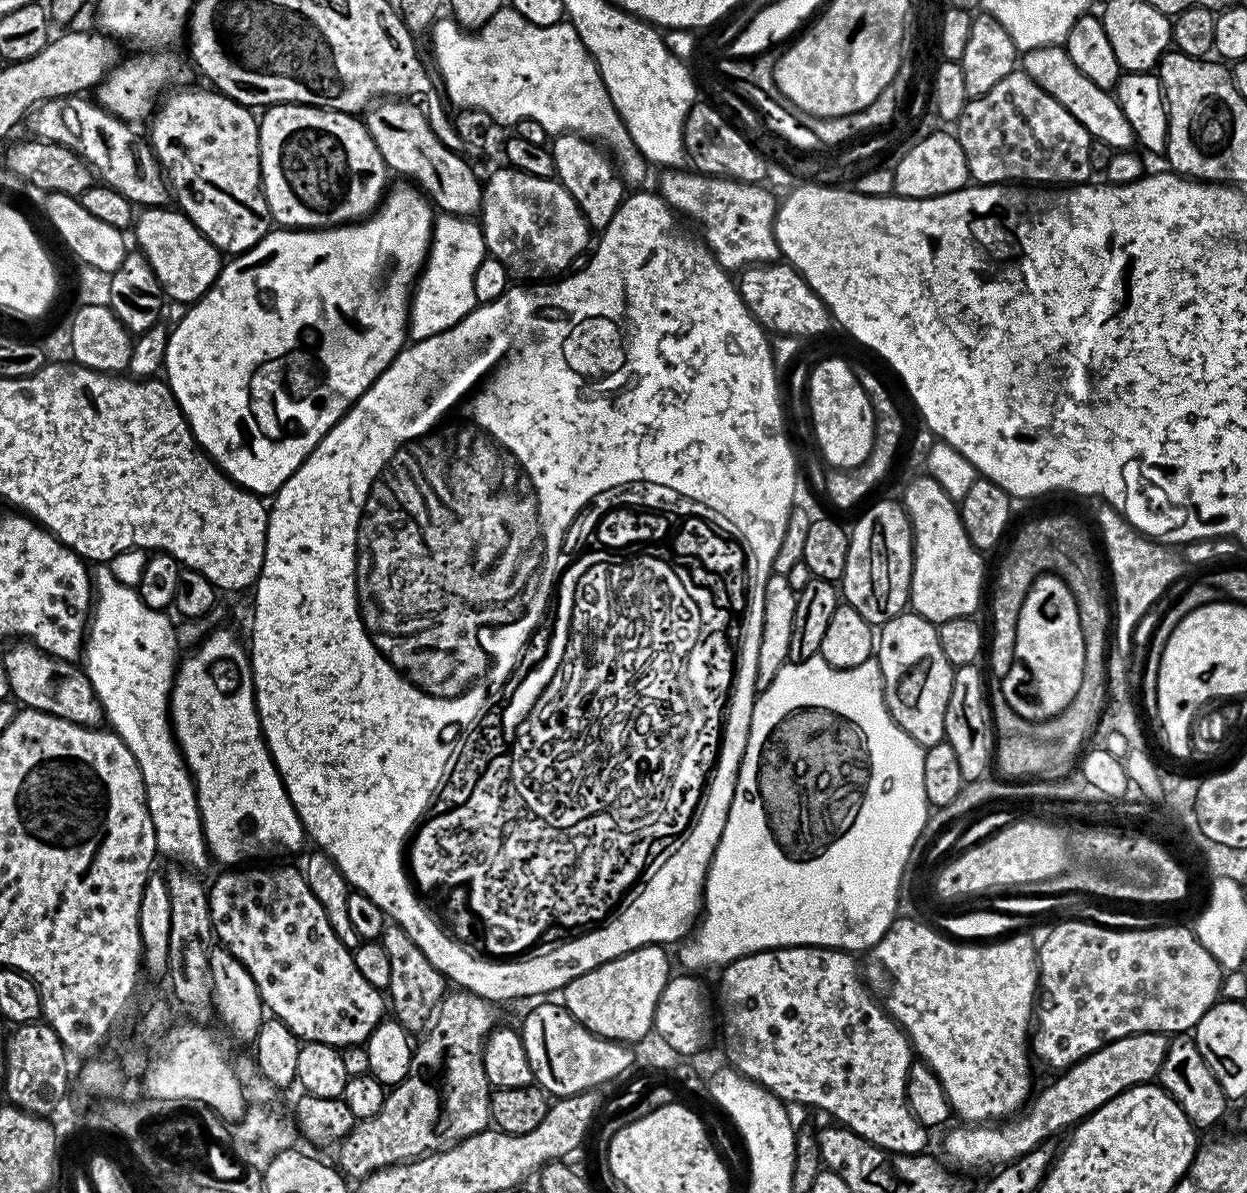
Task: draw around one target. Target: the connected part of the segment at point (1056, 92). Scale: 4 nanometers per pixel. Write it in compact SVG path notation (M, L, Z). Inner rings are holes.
M1045 44L1036 49L1027 50L1020 60L1021 69L1034 78L1052 97L1057 98L1062 106L1079 121L1095 141L1104 142L1114 150L1129 149L1135 143L1133 128L1126 121L1120 104L1107 90L1101 89L1073 65L1067 51L1056 44Z

